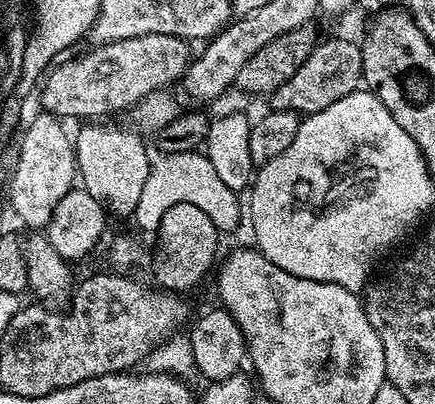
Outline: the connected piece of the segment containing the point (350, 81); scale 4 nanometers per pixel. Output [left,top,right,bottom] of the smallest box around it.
[270,37,363,115]

